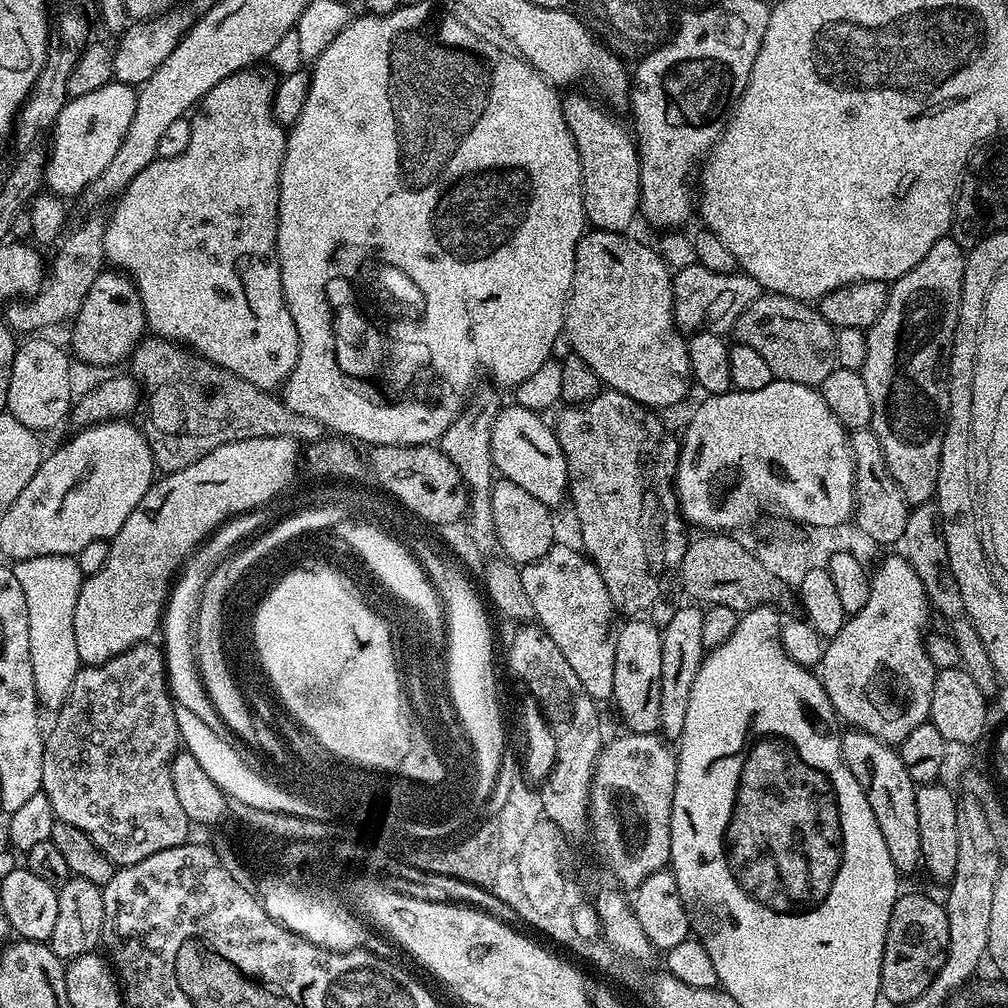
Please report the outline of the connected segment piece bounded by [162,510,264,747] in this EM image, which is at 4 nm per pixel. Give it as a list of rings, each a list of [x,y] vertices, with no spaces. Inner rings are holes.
[[[253,510],[245,512],[243,516],[235,517],[226,524],[221,524],[191,556],[188,557],[179,573],[178,579],[173,583],[162,617],[162,636],[164,632],[164,644],[162,651],[166,657],[166,675],[168,686],[176,704],[186,706],[186,710],[192,711],[196,717],[202,718],[206,726],[212,724],[216,728],[214,734],[222,738],[222,742],[231,742],[234,747],[239,747],[242,739],[233,737],[229,740],[227,729],[220,720],[216,719],[218,714],[215,705],[207,696],[207,691],[200,681],[200,669],[196,663],[196,616],[200,612],[200,599],[203,596],[203,588],[207,584],[212,572],[216,571],[222,561],[237,547],[239,540],[247,541],[253,535],[252,531],[263,522],[263,511]],[[233,547],[233,548],[232,548]],[[232,548],[232,549],[231,549]]]

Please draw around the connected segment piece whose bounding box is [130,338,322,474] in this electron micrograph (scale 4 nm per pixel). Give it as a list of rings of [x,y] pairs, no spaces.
[[[141,340],[131,354],[131,364],[131,375],[142,382],[142,431],[161,473],[186,470],[198,458],[206,458],[210,450],[246,438],[288,436],[297,442],[321,439],[322,429],[314,418],[290,410],[279,395],[238,378],[238,374],[171,340]]]

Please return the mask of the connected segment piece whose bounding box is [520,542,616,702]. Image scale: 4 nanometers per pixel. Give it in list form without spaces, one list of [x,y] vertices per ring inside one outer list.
[[[563,542],[553,544],[551,550],[542,554],[534,562],[523,565],[520,568],[522,578],[522,590],[526,590],[526,598],[530,598],[530,606],[534,606],[536,615],[535,623],[544,629],[550,638],[554,638],[554,646],[562,650],[566,662],[570,662],[570,667],[574,674],[578,674],[578,682],[586,686],[586,694],[597,702],[611,701],[614,690],[614,650],[616,649],[616,632],[614,624],[612,628],[612,599],[610,590],[606,590],[606,582],[602,582],[602,574],[592,564],[592,561],[584,555],[583,551],[567,548]]]

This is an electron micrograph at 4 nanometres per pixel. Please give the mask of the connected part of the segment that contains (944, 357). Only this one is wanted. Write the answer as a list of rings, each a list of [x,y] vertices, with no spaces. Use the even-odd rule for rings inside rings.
[[[946,235],[938,242],[934,242],[934,246],[930,246],[930,250],[926,253],[926,258],[922,258],[922,262],[918,262],[918,266],[914,266],[914,270],[902,274],[889,287],[886,310],[882,310],[882,318],[878,318],[878,322],[874,322],[874,326],[867,329],[868,345],[866,346],[866,362],[862,369],[862,375],[866,382],[866,390],[870,390],[870,402],[872,403],[872,423],[870,427],[882,446],[886,466],[890,470],[894,482],[898,482],[902,494],[908,500],[909,505],[912,506],[929,503],[935,497],[936,487],[938,486],[938,462],[942,458],[944,423],[948,421],[948,363],[950,362],[950,350],[954,342],[954,330],[958,326],[958,306],[962,303],[962,274],[964,273],[965,255],[965,249],[961,248],[960,244],[952,239],[951,235]]]

